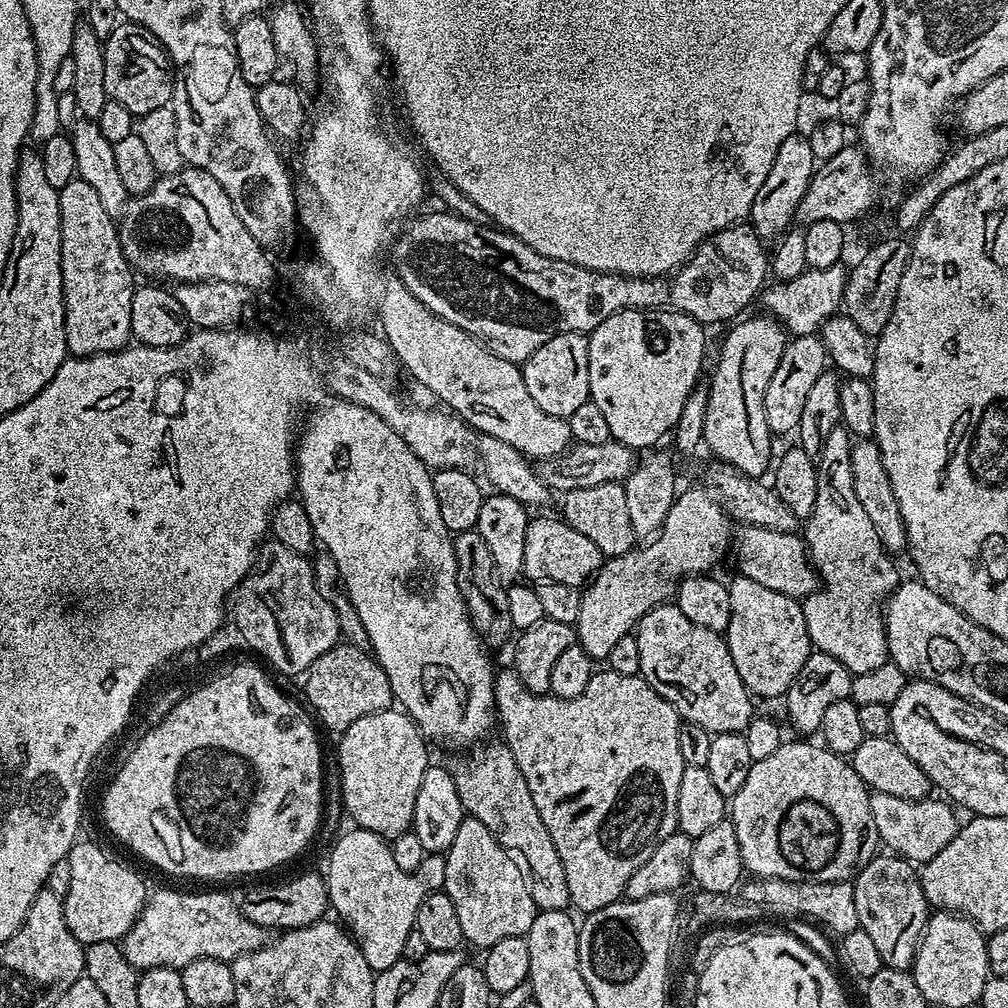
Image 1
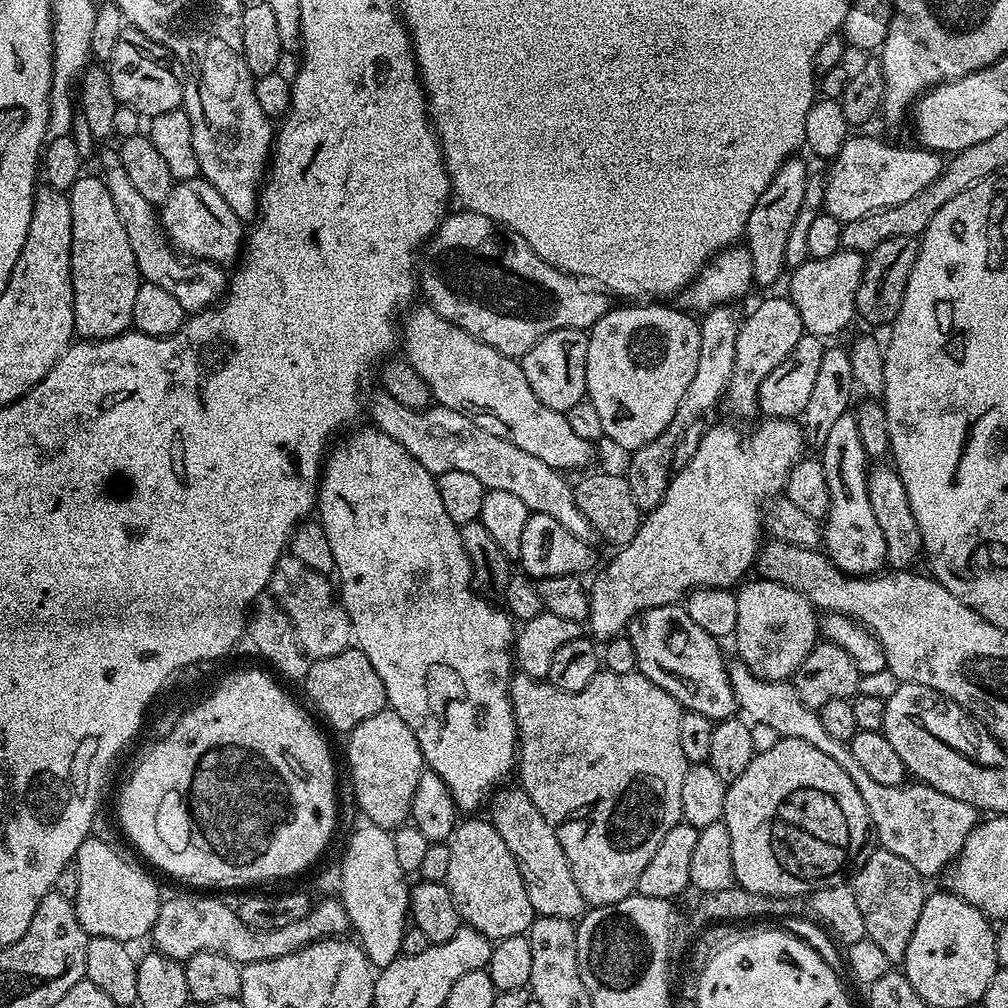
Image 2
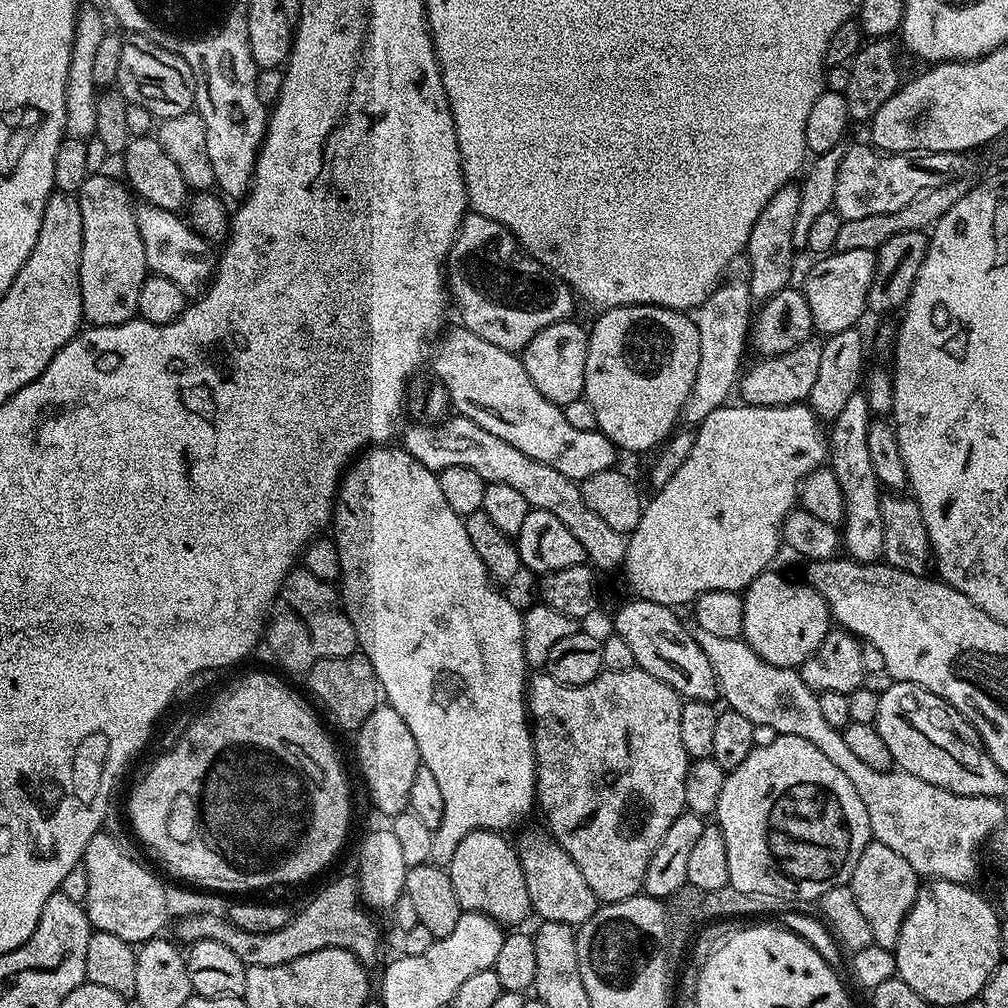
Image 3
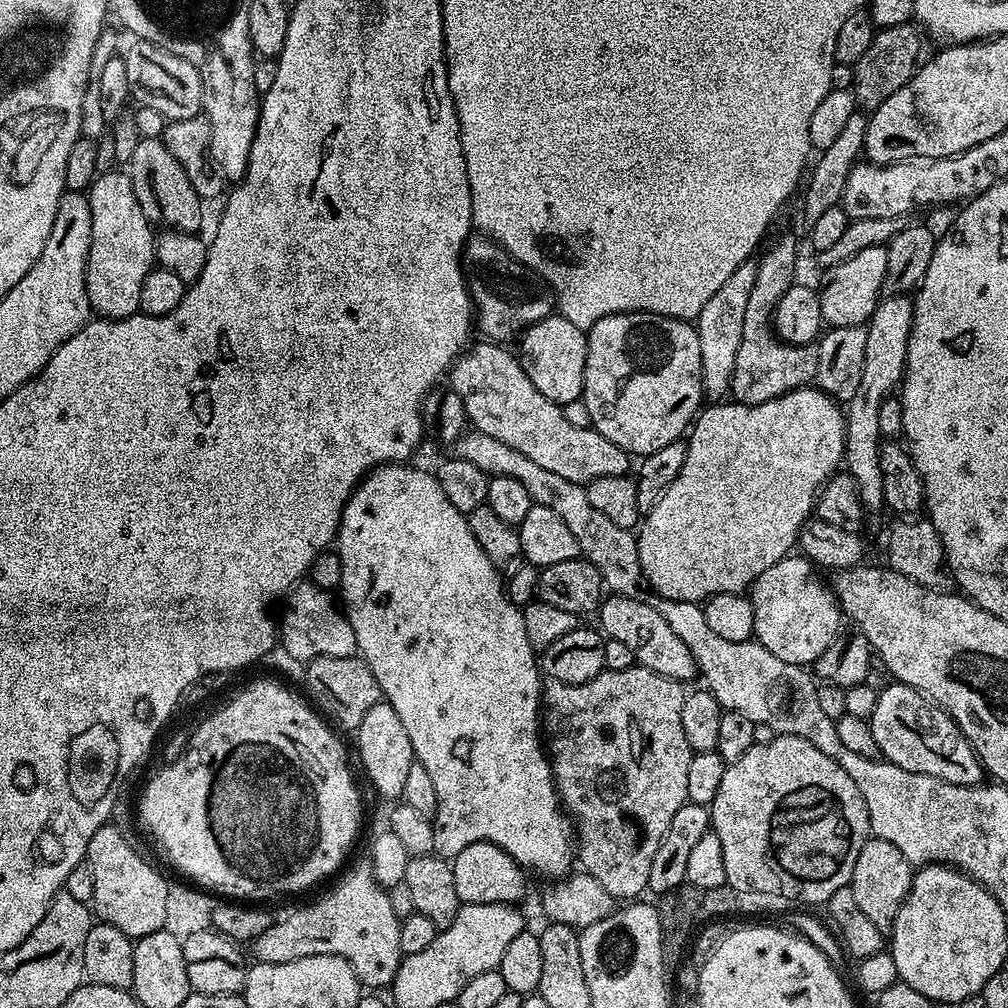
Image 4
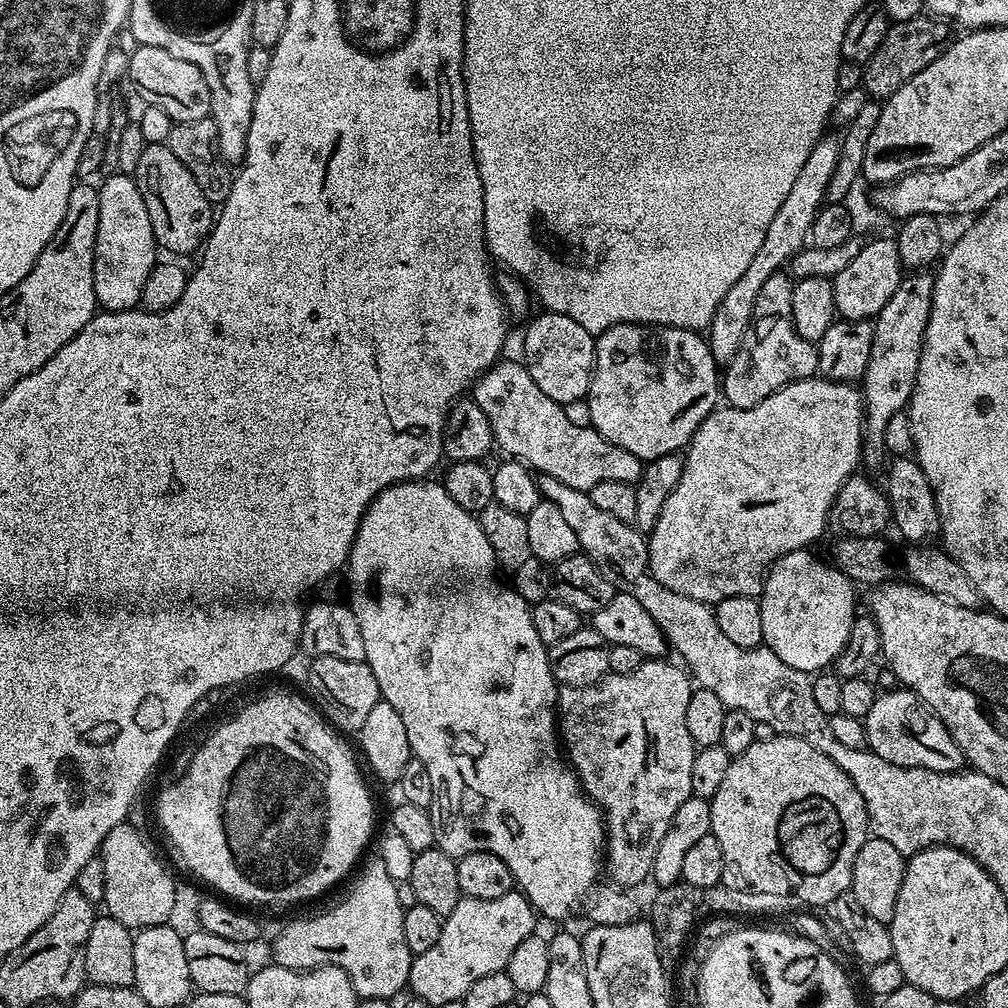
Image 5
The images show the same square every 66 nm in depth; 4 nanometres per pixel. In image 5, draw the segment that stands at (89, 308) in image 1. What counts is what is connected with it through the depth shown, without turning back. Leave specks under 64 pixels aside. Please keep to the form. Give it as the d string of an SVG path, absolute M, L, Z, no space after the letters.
M128 174L108 176L98 184L98 234L94 242L94 294L106 312L131 312L142 298L142 285L158 262L158 245L150 226L142 190Z

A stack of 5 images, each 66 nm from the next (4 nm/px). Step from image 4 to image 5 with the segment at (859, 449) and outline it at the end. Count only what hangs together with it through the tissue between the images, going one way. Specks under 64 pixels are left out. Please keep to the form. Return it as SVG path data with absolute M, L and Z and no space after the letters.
M916 270L901 279L894 298L882 306L874 318L874 342L870 346L870 362L864 371L862 395L864 397L864 450L862 464L866 469L876 468L886 460L884 435L886 422L901 410L907 409L914 382L918 378L918 362L924 345L926 326L934 294L934 276L928 270Z

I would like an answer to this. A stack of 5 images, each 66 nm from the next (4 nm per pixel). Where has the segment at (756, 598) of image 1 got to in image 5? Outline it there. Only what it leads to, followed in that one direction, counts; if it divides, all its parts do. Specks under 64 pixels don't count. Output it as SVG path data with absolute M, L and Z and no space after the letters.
M801 550L799 552L791 552L785 556L781 556L771 568L768 569L764 578L764 591L760 593L758 599L760 609L762 610L762 634L764 635L763 647L769 648L774 654L778 654L778 658L782 658L782 662L786 662L786 666L790 666L794 670L802 670L809 674L820 674L825 671L827 666L835 665L836 659L842 654L842 650L848 644L850 638L850 630L854 626L858 609L856 609L856 591L857 585L846 574L842 574L840 569L831 563L823 564L818 557L812 553L812 550Z

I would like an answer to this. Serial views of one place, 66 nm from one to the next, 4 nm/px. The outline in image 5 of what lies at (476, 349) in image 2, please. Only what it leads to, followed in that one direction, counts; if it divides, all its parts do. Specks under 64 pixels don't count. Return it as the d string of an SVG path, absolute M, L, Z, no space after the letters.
M507 358L497 360L487 372L484 372L480 377L478 377L478 379L476 379L475 384L473 384L470 389L470 396L471 399L476 401L477 406L481 408L483 414L486 414L486 418L489 419L490 430L492 431L492 439L495 447L497 449L501 448L501 450L505 452L503 454L505 457L515 458L527 464L529 469L536 471L537 468L537 473L539 473L540 476L558 478L558 482L566 482L566 486L574 486L574 490L582 490L587 493L589 493L591 488L596 486L596 484L600 484L600 482L614 480L634 484L640 479L644 465L642 460L638 459L636 455L630 454L628 450L624 450L620 446L615 446L615 444L610 442L608 439L602 438L602 436L598 434L593 427L587 428L586 426L573 426L573 424L566 419L564 405L554 402L554 398L546 398L546 394L542 394L542 390L538 390L538 385L534 383L534 378L530 378L528 369L524 367L523 363L516 361L515 364L514 361L507 360Z

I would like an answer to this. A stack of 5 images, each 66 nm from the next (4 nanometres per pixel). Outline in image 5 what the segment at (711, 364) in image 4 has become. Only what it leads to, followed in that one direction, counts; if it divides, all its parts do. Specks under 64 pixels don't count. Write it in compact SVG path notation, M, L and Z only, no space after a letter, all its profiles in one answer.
M821 138L812 147L810 158L806 158L806 166L802 166L802 171L798 174L790 194L786 194L782 206L778 206L778 214L774 214L774 219L770 221L766 234L762 236L762 246L758 246L750 266L742 274L742 278L738 278L738 282L734 282L734 286L726 290L726 298L722 298L722 302L718 302L714 310L714 318L706 329L706 339L717 365L727 366L734 358L752 321L754 302L758 298L758 290L762 290L762 282L766 282L774 273L783 269L792 257L809 243L814 218L826 203L827 184L839 160L841 141L836 138L828 139Z

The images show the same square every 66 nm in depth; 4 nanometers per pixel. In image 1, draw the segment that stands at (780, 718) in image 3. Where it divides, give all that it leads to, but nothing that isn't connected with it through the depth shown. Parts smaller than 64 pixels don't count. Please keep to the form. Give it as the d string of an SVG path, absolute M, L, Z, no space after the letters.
M871 793L869 804L872 828L875 834L877 832L880 835L881 842L888 847L885 849L923 866L930 858L934 858L934 854L938 854L938 850L942 850L942 846L950 842L950 838L954 838L958 827L957 809L943 799L932 799L907 800L894 798L894 794Z

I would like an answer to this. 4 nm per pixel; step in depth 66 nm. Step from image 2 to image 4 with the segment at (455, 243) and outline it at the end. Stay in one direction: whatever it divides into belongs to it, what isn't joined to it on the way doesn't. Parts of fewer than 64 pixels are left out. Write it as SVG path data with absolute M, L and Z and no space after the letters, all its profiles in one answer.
M473 234L464 245L462 257L468 290L472 293L474 320L492 342L515 341L532 324L553 315L554 297L551 288L518 263L510 253L496 241L483 234Z

